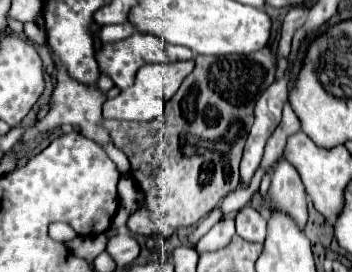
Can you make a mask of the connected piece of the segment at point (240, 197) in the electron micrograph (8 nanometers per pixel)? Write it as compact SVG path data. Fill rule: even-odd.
M262 168L258 169L256 176L252 178L252 184L250 184L248 188L236 188L234 192L230 192L230 194L222 200L222 204L220 204L222 214L226 216L226 214L230 214L230 212L238 212L240 208L244 208L244 206L250 202L250 198L253 197L254 192L258 190L260 178L262 178Z

